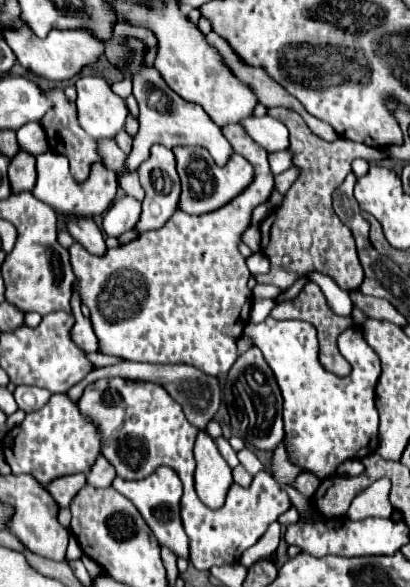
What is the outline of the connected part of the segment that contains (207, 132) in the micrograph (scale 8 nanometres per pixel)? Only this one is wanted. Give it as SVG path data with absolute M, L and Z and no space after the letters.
M125 37L125 45L129 49L129 57L127 57L127 75L133 79L133 95L139 103L139 131L135 135L133 141L133 151L127 155L123 169L135 171L147 157L149 157L149 149L155 143L161 143L165 147L175 147L175 145L201 145L207 147L211 157L215 159L217 165L225 165L225 161L229 159L229 155L233 153L231 145L227 143L227 139L223 137L221 129L207 117L207 113L201 109L201 105L197 103L187 103L185 99L181 99L175 91L171 91L167 87L167 83L163 81L161 73L157 73L155 67L147 67L145 65L145 43L141 41L133 41L133 37Z

